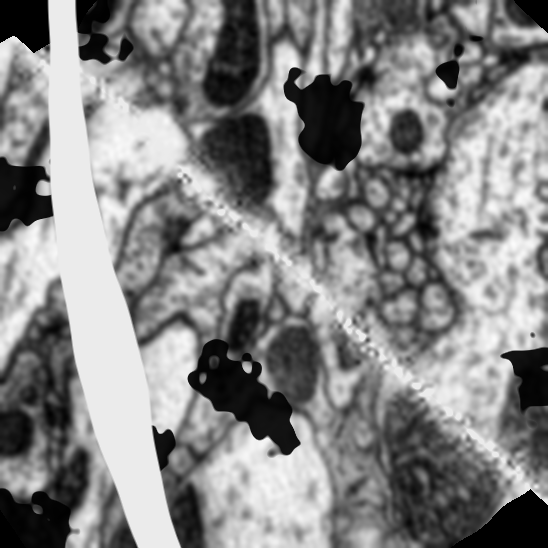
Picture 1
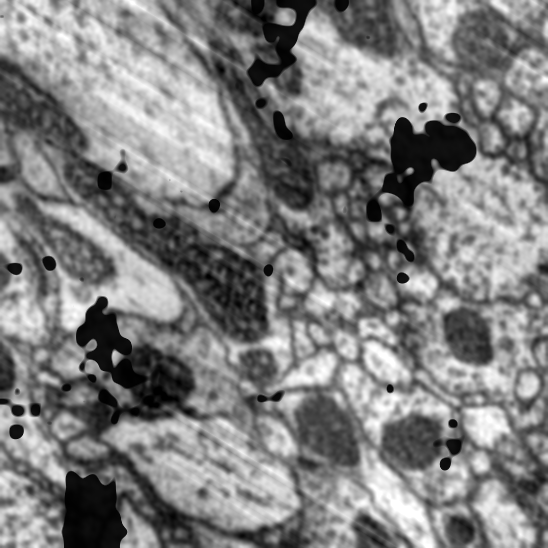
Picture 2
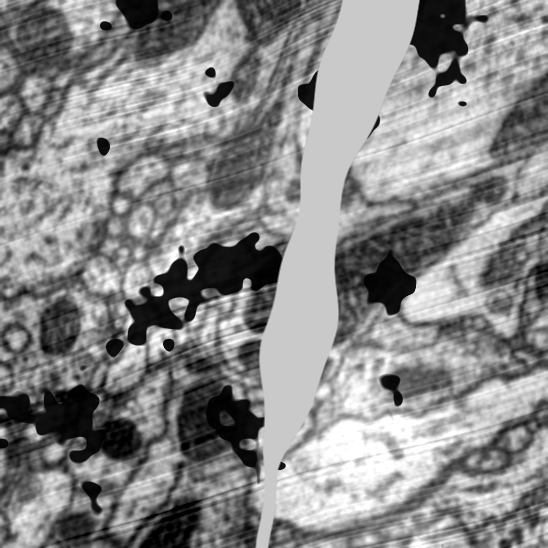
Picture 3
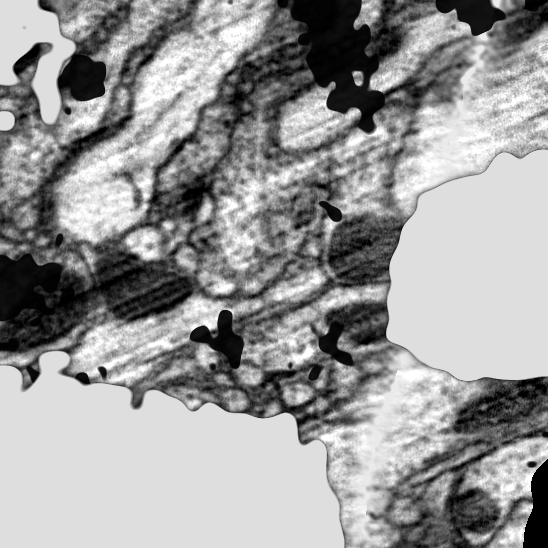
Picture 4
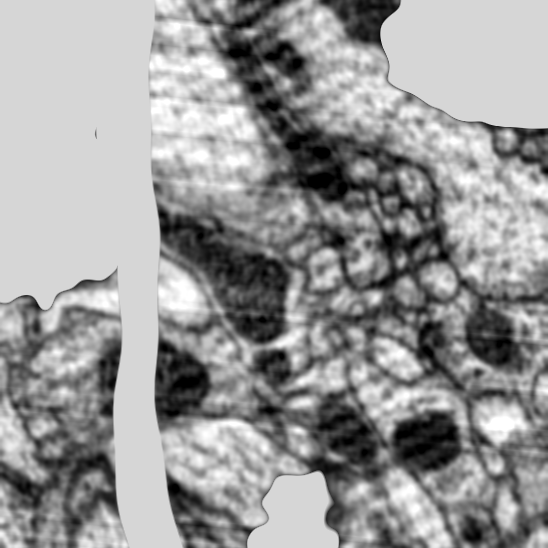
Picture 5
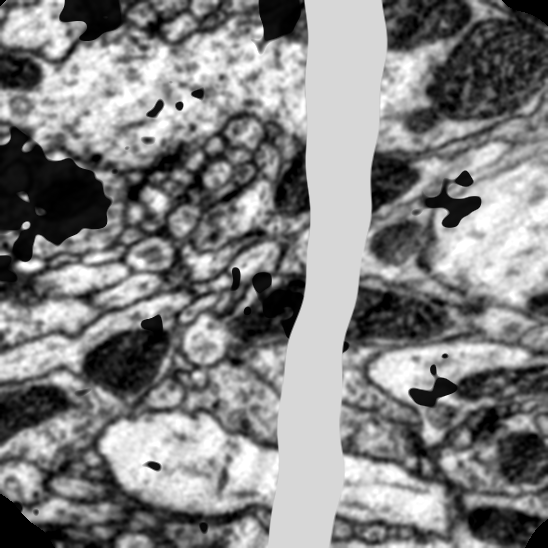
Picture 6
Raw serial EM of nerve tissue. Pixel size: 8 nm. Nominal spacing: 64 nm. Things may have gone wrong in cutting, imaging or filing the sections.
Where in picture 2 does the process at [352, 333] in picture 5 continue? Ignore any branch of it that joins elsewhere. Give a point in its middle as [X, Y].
[349, 347]

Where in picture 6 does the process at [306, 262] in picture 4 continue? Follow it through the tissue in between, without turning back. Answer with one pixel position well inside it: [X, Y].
[250, 263]

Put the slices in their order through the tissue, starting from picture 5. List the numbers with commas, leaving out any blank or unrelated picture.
5, 2, 3, 6, 1, 4

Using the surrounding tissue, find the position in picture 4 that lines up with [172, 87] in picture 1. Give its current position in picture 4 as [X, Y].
[41, 248]

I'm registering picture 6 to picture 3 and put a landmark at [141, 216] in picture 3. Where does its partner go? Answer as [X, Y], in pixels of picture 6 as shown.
[221, 168]

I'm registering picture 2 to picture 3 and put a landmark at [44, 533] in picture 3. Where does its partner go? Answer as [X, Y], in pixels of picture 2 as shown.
[488, 536]

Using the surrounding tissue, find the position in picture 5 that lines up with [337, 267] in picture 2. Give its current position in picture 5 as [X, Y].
[366, 264]

